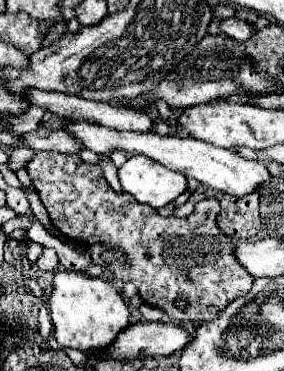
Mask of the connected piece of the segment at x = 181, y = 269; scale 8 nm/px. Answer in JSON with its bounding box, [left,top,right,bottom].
[27,152,253,322]

